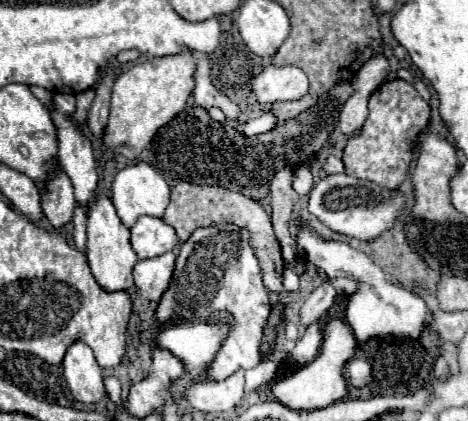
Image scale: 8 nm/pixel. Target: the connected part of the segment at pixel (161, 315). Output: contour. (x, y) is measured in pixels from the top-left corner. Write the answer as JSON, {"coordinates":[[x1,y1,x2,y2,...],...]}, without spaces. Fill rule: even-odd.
{"coordinates":[[234,224,198,228,190,240,180,246,172,284,160,298,154,312,156,328,188,320,212,320,216,312,228,312,230,332,206,372,206,378,212,382,228,378,238,368,256,368,264,360,260,356,260,344,270,316,270,294,262,284,258,260,248,244,248,238,248,230]]}

